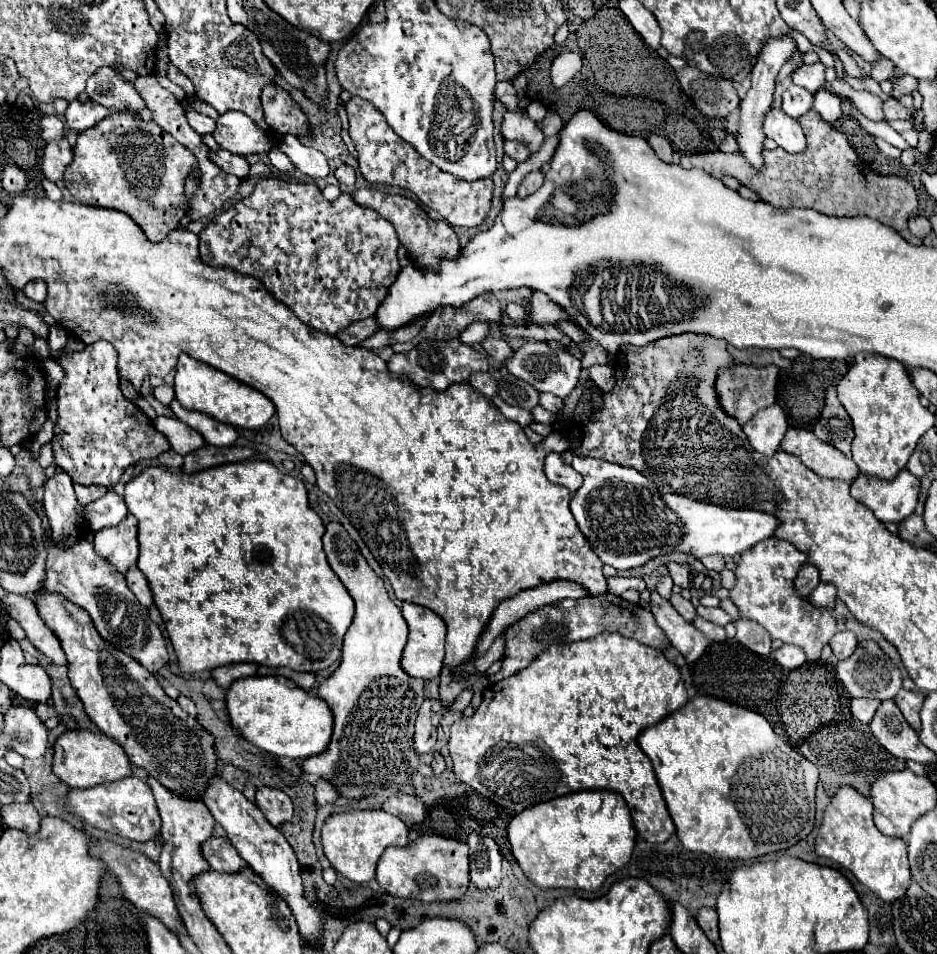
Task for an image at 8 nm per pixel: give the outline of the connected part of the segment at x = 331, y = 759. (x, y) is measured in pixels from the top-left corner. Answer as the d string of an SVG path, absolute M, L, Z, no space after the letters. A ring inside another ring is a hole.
M330 522L324 534L324 550L328 556L330 568L344 582L350 596L356 602L354 620L344 636L342 646L342 662L340 666L318 686L316 694L324 698L334 714L334 734L330 746L324 754L312 756L302 764L302 770L312 778L326 778L334 786L338 786L340 794L346 798L370 798L380 794L384 788L402 788L410 782L410 774L418 768L418 754L412 744L414 720L420 704L424 702L424 682L410 678L400 668L400 656L406 646L408 626L400 612L400 608L388 596L382 578L368 566L356 542L348 536L342 524Z

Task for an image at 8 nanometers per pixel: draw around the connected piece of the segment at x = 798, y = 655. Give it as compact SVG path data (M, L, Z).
M784 644L782 648L778 648L774 652L774 658L784 670L796 670L806 662L804 650L800 650L800 646L792 646L792 644Z

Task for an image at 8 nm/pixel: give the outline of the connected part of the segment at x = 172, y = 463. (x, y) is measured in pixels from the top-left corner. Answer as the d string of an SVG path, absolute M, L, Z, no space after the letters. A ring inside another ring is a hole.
M168 450L166 454L162 454L162 466L178 470L182 466L182 456L178 456L174 450Z

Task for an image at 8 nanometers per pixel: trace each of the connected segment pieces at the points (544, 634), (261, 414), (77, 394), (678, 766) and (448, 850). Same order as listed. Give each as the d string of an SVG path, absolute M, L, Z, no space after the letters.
M610 592L602 596L584 596L578 600L562 600L562 602L554 602L554 604L548 604L548 606L542 606L530 612L528 616L524 616L520 622L512 624L506 630L506 654L502 660L502 668L490 680L498 682L498 680L504 680L516 674L518 670L532 664L550 644L588 640L600 632L620 632L622 636L634 638L656 650L666 650L670 646L670 640L666 638L666 634L656 626L652 612L642 608L640 604L632 604Z
M180 354L180 358L178 358L174 390L176 390L178 402L184 408L204 412L224 424L232 424L232 426L240 426L240 428L260 428L274 416L274 404L262 392L250 388L244 382L238 382L236 378L232 378L200 360L190 358L188 354Z
M94 342L92 346L84 346L82 352L66 352L60 356L60 366L64 368L64 380L58 386L56 394L56 406L58 406L58 418L54 424L54 438L52 438L52 450L54 450L54 460L56 466L60 466L76 484L90 486L106 486L112 488L122 472L136 464L138 460L146 458L156 458L158 454L166 452L170 448L168 440L164 434L160 434L154 426L152 420L130 400L124 398L120 392L120 376L116 370L116 348L110 342Z
M694 696L684 708L640 732L638 744L652 760L678 838L688 850L726 860L752 860L798 844L814 828L816 766L778 738L768 720L754 710L710 696Z
M422 834L404 848L388 846L378 862L376 880L388 894L398 898L416 898L422 902L458 900L470 884L468 844L436 834Z

